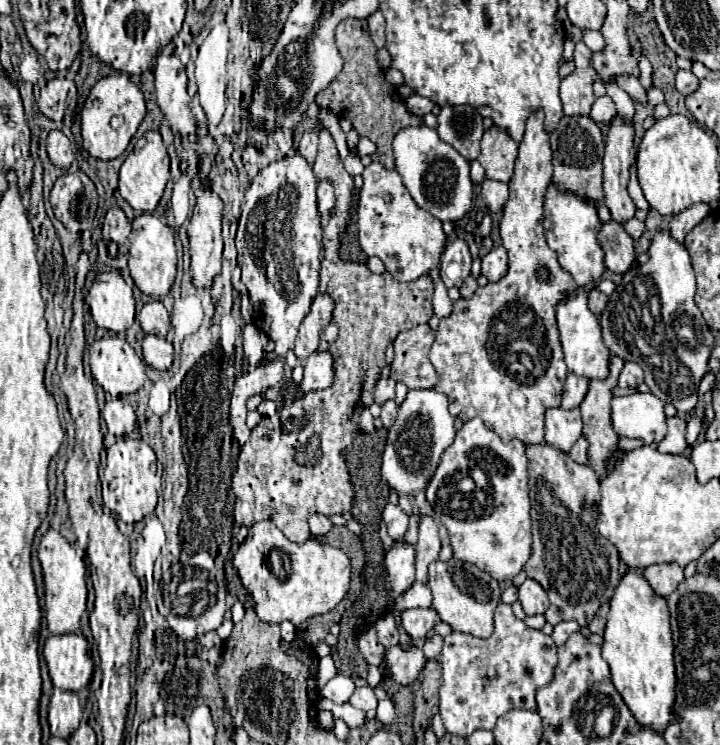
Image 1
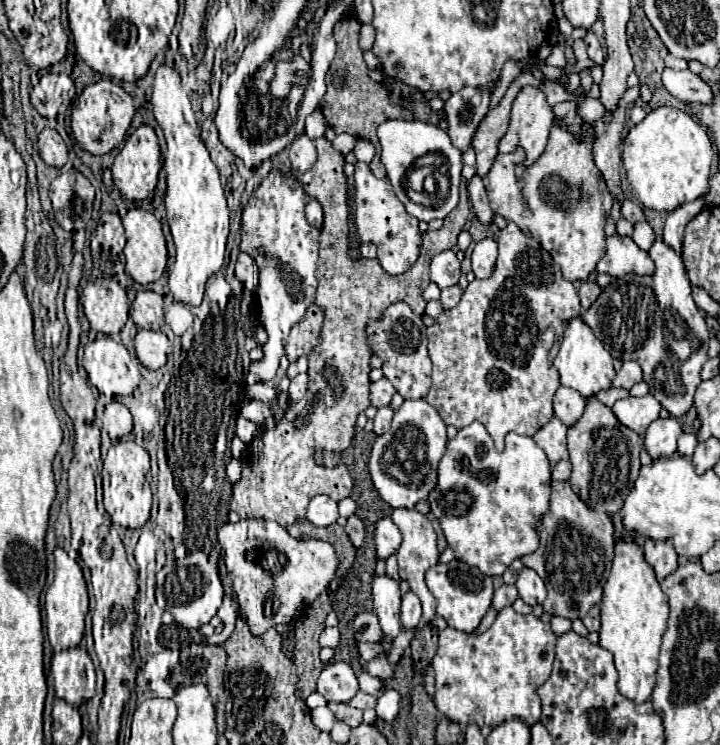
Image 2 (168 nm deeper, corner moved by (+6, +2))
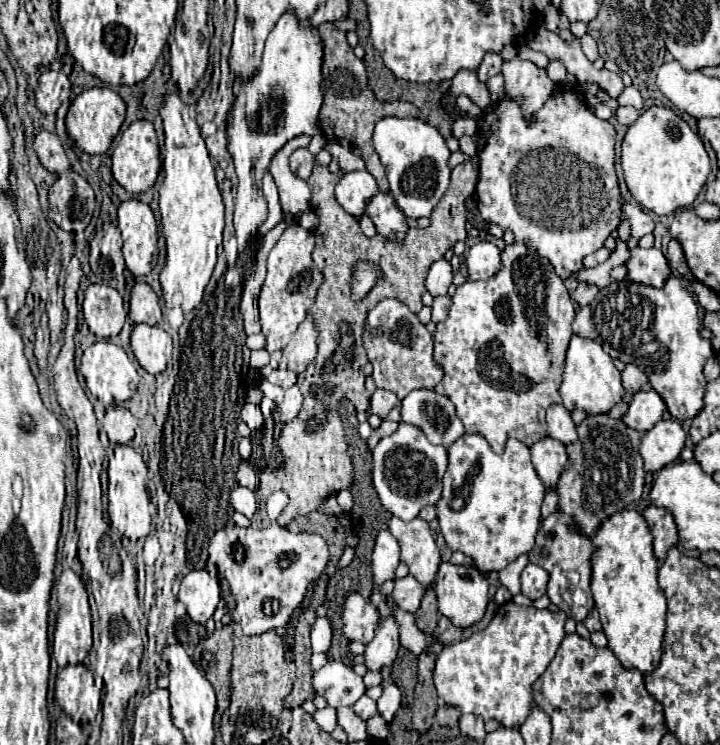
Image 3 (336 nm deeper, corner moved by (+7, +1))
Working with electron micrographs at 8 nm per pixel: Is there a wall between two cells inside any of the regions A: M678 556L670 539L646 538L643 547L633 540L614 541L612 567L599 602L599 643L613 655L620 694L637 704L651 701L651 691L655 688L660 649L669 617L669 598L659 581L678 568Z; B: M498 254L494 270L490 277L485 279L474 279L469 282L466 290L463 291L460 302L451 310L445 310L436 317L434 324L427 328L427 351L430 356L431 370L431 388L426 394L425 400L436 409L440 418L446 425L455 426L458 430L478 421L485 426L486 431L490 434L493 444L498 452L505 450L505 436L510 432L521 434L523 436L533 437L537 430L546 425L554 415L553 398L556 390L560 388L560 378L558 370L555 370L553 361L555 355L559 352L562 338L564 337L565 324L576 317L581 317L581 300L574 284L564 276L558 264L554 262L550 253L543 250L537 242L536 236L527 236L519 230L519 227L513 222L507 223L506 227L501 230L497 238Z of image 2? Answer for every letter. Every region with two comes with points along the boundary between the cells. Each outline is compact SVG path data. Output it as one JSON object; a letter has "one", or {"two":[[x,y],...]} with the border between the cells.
{"A":{"two":[[643,547],[645,561],[653,569],[655,578],[658,581]]},"B":"one"}

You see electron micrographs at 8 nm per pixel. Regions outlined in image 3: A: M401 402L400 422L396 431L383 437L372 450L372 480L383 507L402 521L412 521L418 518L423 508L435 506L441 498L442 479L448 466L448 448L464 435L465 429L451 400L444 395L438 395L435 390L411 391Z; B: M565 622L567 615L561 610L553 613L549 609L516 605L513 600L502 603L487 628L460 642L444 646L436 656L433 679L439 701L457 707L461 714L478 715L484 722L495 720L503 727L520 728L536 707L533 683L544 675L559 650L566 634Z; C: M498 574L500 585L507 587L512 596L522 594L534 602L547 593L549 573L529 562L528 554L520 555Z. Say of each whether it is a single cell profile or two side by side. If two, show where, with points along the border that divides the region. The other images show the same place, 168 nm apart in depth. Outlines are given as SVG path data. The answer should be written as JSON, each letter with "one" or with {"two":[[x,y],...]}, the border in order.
{"A":{"two":[[400,421],[404,420],[418,426],[431,442],[447,448]]},"B":"one","C":{"two":[[529,562],[520,572],[520,593]]}}

